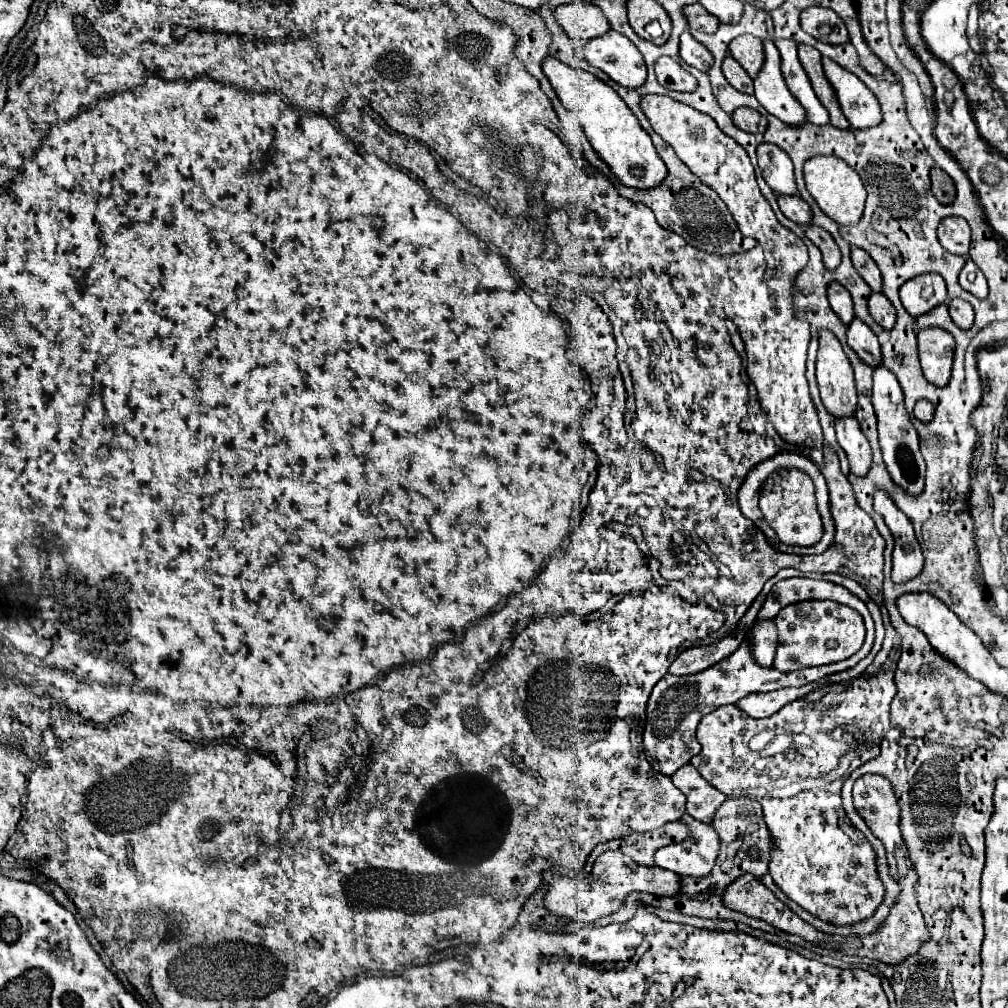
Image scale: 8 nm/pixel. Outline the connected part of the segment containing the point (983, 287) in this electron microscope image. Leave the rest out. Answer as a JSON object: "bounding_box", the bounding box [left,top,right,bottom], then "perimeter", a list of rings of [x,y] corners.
{"bounding_box":[959,260,987,298],"perimeter":[[[967,260],[961,274],[959,274],[959,284],[963,290],[971,292],[977,298],[987,298],[987,280],[983,272],[975,266],[973,260]]]}

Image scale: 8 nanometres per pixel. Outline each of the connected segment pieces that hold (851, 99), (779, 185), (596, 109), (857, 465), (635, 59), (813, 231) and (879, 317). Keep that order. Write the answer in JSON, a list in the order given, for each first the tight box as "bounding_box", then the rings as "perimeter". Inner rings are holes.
[{"bounding_box":[821,56,883,130],"perimeter":[[[823,56],[821,62],[823,62],[825,76],[835,88],[837,100],[851,128],[861,130],[861,128],[873,128],[875,124],[881,124],[883,114],[875,94],[855,74],[841,68],[831,58]]]},{"bounding_box":[757,144,797,194],"perimeter":[[[759,144],[757,146],[757,160],[759,168],[763,172],[765,182],[773,188],[773,192],[779,194],[797,194],[795,176],[793,176],[793,162],[775,144]]]},{"bounding_box":[543,58,667,188],"perimeter":[[[547,58],[543,62],[543,72],[557,92],[561,104],[579,118],[591,146],[609,164],[621,184],[633,188],[653,188],[661,184],[667,174],[663,160],[657,156],[649,134],[641,128],[635,114],[623,104],[619,94],[609,84],[601,82],[589,72],[571,68],[557,58]]]},{"bounding_box":[837,418,871,476],"perimeter":[[[845,418],[837,420],[837,442],[845,450],[851,472],[855,476],[867,476],[871,468],[871,448],[865,438],[865,434],[859,428],[859,422],[855,418]]]},{"bounding_box":[583,32,647,88],"perimeter":[[[609,32],[589,40],[583,52],[591,66],[603,70],[613,82],[625,88],[641,88],[647,80],[647,68],[641,52],[619,32]]]},{"bounding_box":[805,226,841,270],"perimeter":[[[807,226],[805,234],[821,250],[825,268],[827,270],[835,270],[837,264],[841,262],[841,252],[839,252],[839,246],[835,244],[835,240],[823,228],[819,228],[819,226]]]},{"bounding_box":[869,294,895,330],"perimeter":[[[871,294],[869,312],[883,330],[891,330],[895,326],[895,308],[883,294]]]}]

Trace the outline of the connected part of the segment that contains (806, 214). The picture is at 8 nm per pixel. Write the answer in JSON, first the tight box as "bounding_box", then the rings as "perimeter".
{"bounding_box":[777,196,813,226],"perimeter":[[[779,196],[777,200],[779,200],[781,212],[783,212],[789,220],[793,220],[795,224],[807,226],[807,224],[811,222],[811,216],[813,216],[813,214],[811,214],[811,208],[809,208],[807,202],[801,200],[799,196]]]}

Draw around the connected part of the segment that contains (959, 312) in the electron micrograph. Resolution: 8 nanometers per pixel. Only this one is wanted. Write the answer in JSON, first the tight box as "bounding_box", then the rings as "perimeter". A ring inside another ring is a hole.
{"bounding_box":[949,298,973,330],"perimeter":[[[953,298],[949,300],[949,314],[951,314],[951,320],[963,328],[963,330],[969,330],[971,324],[973,324],[973,308],[969,302],[961,300],[961,298]]]}

